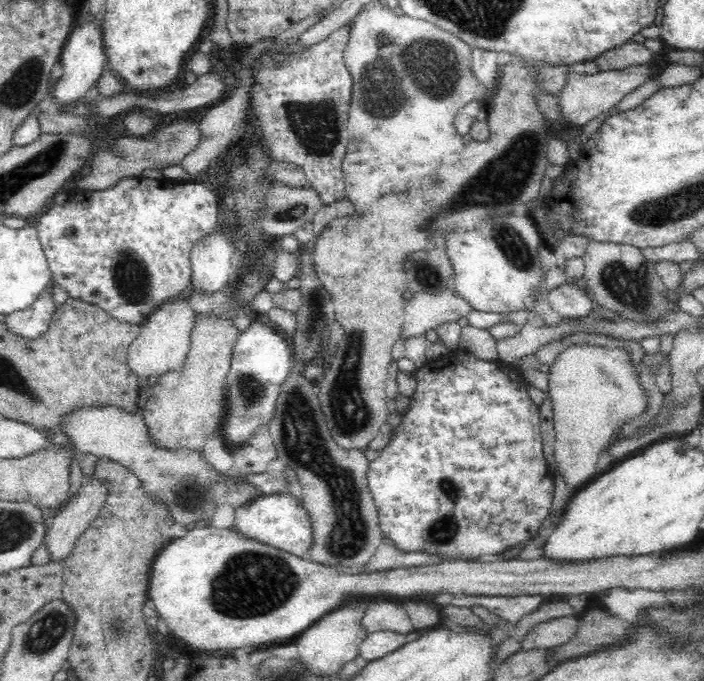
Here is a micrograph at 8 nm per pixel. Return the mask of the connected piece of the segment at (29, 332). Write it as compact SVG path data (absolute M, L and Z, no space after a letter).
M52 286L46 287L28 308L6 315L3 324L7 324L11 332L16 332L16 335L28 338L28 340L43 336L56 310L51 289Z

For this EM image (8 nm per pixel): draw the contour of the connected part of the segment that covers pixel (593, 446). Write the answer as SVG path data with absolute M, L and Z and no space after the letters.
M572 345L557 354L549 367L546 393L551 396L555 415L554 457L557 469L573 490L596 472L598 456L612 438L612 432L642 414L648 401L626 349Z

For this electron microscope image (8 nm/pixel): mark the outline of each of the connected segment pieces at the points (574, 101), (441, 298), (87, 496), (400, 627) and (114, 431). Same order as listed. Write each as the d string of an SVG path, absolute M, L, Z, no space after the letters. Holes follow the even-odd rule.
M653 65L632 66L618 71L610 69L594 74L572 73L568 70L565 88L556 96L561 109L560 116L565 124L569 124L569 127L584 127L588 122L600 116L602 112L616 107L625 96L655 78L659 72L659 69Z
M447 288L438 294L414 292L412 298L404 304L399 338L406 342L415 337L425 337L428 330L436 330L444 322L457 322L472 310L457 292L452 293Z
M92 476L89 481L83 481L77 495L54 518L49 520L45 543L50 553L51 562L62 563L63 560L65 561L72 555L75 542L83 536L90 522L96 518L101 506L104 504L108 491L109 484L107 482L100 482Z
M391 602L372 604L364 614L362 623L367 634L376 631L392 631L406 636L413 631L412 620L405 608Z
M111 404L78 408L62 416L60 430L73 442L77 453L94 454L100 459L108 458L130 469L136 478L142 481L140 486L144 487L145 498L152 499L152 503L155 503L156 499L164 503L168 518L180 522L182 526L196 524L202 520L202 516L210 520L218 504L230 504L232 508L237 509L256 496L252 485L246 486L244 492L240 494L238 488L243 480L239 478L242 476L236 478L221 476L211 464L207 463L202 452L181 450L181 448L180 450L158 448L148 434L140 407L134 414ZM224 494L226 502L222 502Z

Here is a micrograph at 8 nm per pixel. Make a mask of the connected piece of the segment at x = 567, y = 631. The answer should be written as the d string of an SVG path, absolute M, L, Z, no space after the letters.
M576 615L556 618L548 622L542 622L530 629L521 642L521 650L534 650L536 648L548 648L566 644L572 640L579 625L579 617Z

